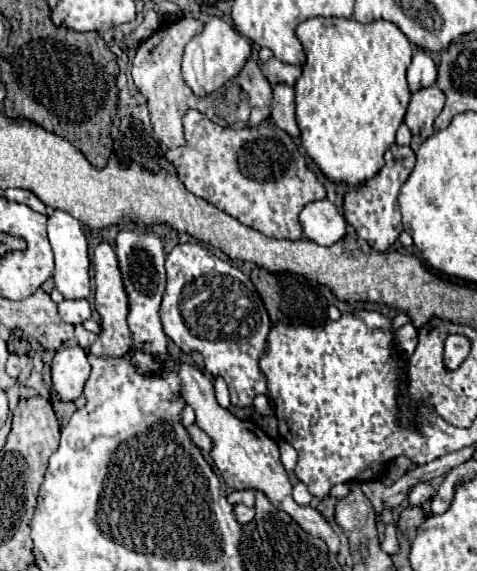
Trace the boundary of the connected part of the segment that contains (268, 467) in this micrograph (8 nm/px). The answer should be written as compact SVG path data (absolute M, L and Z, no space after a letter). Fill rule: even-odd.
M178 365L178 373L182 379L182 399L186 401L186 405L194 407L196 425L200 429L204 429L214 439L214 449L210 455L214 459L216 469L224 477L224 483L232 489L260 489L260 491L264 491L268 495L268 499L276 507L286 511L306 533L324 539L328 545L328 551L338 553L340 541L338 541L338 535L328 525L328 521L316 509L300 507L292 499L292 485L290 485L290 479L288 479L288 475L280 463L278 445L256 423L240 421L230 411L222 409L216 403L212 379L204 371L200 371L194 365Z

